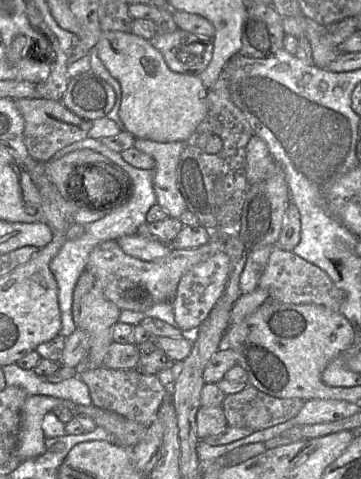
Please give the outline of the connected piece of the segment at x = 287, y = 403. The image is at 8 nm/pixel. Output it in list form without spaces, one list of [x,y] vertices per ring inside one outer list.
[[[254,386],[227,395],[222,403],[227,426],[254,431],[267,429],[294,418],[302,409],[305,400],[280,399],[269,396]]]

